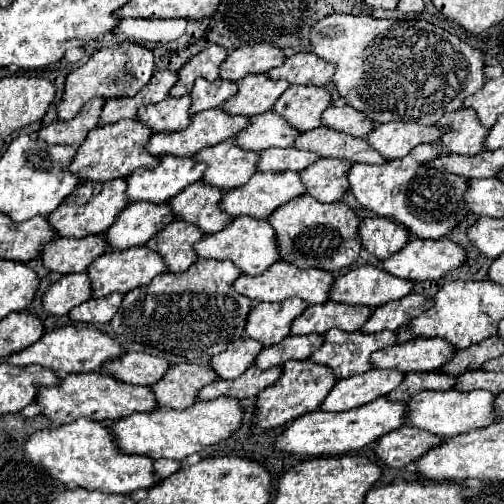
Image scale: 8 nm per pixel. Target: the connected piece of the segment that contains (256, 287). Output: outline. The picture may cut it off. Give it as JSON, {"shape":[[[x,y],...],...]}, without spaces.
{"shape":[[[275,262],[271,268],[267,268],[263,274],[259,276],[241,276],[233,282],[233,288],[243,294],[243,296],[249,296],[251,300],[255,302],[281,302],[281,300],[287,300],[287,298],[301,298],[309,304],[323,304],[329,300],[329,290],[335,282],[335,274],[329,272],[329,270],[321,270],[321,268],[309,268],[309,270],[301,270],[293,264],[287,264],[287,262]]]}

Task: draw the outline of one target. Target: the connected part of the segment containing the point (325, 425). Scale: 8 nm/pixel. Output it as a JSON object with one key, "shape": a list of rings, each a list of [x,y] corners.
{"shape":[[[377,398],[365,406],[345,412],[315,410],[293,420],[275,444],[279,450],[301,456],[341,456],[347,452],[357,452],[363,446],[377,442],[391,430],[401,428],[407,422],[407,410],[409,408],[405,402],[391,402],[387,398]]]}

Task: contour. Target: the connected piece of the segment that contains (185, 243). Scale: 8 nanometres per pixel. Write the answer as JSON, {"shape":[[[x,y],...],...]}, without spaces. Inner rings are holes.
{"shape":[[[175,220],[165,230],[161,230],[161,234],[157,234],[147,246],[163,256],[169,272],[185,272],[197,260],[193,244],[203,236],[205,232],[201,232],[197,226]]]}

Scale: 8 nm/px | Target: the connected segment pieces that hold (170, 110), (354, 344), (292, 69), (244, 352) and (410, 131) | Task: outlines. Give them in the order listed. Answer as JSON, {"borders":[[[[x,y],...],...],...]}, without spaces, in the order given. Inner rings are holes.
{"borders":[[[[189,94],[181,98],[165,98],[159,104],[149,104],[139,110],[139,120],[145,122],[151,130],[183,130],[191,122],[189,114]]],[[[329,330],[325,334],[325,344],[313,352],[311,360],[329,366],[337,378],[349,378],[355,374],[365,374],[373,368],[371,354],[397,344],[395,332],[377,332],[377,334],[363,334],[363,332],[343,332],[343,330]]],[[[299,52],[285,60],[283,66],[269,70],[269,78],[287,80],[289,84],[305,84],[305,86],[325,86],[331,82],[335,66],[317,58],[311,52]]],[[[249,336],[239,338],[233,344],[229,344],[229,348],[225,352],[217,354],[217,358],[211,360],[211,368],[223,380],[239,378],[247,368],[251,368],[255,364],[255,358],[259,356],[261,350],[263,350],[263,346],[257,340],[253,340]]],[[[387,122],[377,124],[375,130],[367,136],[367,142],[385,158],[393,160],[409,154],[419,144],[437,142],[441,134],[445,134],[445,130],[449,128],[423,126],[413,122]]]]}

